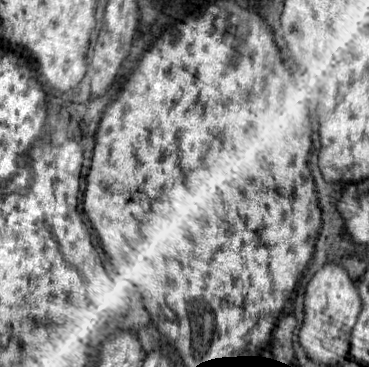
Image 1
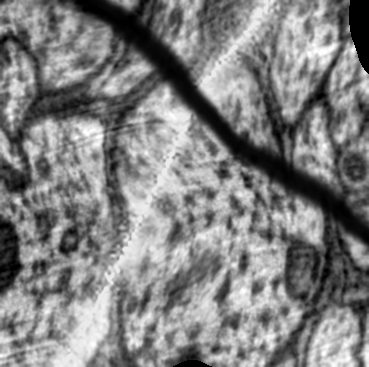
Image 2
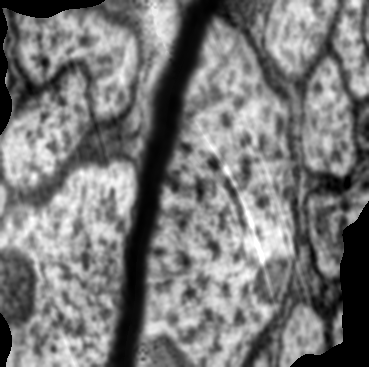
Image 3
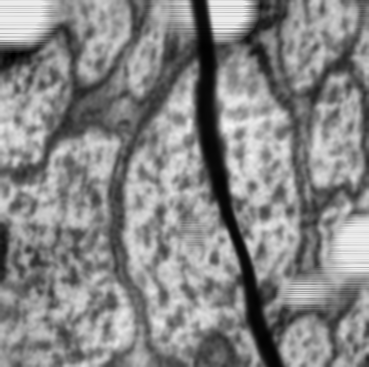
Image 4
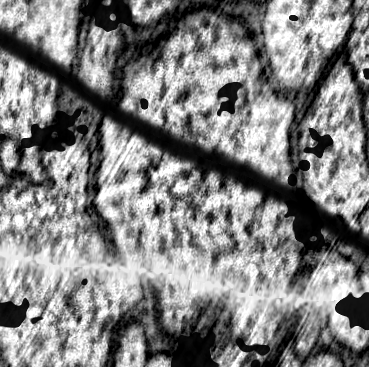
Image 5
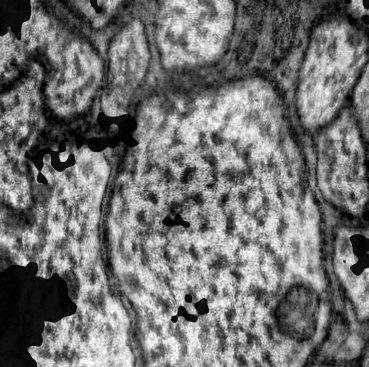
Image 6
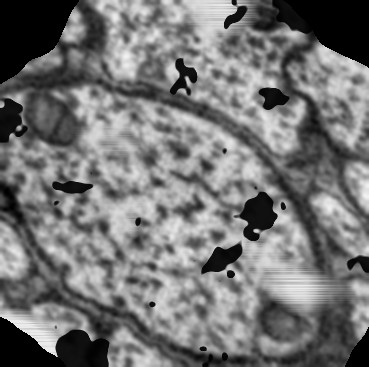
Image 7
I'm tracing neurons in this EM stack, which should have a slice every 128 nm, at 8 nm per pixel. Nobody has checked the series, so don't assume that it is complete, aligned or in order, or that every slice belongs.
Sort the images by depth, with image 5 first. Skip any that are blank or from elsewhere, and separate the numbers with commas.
5, 1, 7, 4, 3, 2, 6

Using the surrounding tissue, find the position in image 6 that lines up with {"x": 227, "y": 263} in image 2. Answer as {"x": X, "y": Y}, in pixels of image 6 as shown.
{"x": 215, "y": 304}

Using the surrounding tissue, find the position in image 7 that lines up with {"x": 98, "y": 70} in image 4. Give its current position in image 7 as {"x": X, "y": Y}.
{"x": 343, "y": 175}

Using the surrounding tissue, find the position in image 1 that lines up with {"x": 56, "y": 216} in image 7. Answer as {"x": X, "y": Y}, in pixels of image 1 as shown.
{"x": 272, "y": 283}

